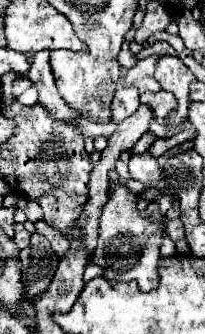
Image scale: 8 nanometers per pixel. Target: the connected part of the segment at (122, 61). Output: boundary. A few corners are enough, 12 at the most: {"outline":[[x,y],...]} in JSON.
{"outline":[[124,41],[118,55],[118,62],[128,69],[134,67],[137,59]]}

